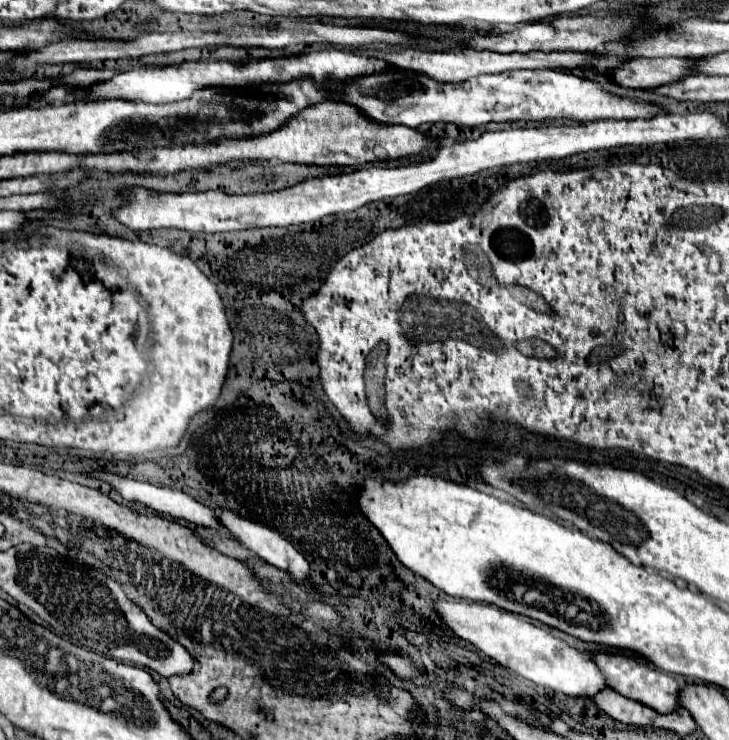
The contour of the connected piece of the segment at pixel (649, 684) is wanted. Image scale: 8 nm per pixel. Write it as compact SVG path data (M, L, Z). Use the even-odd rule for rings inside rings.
M588 653L588 657L594 661L594 665L604 673L604 677L610 681L610 687L628 697L628 699L634 699L634 701L640 701L644 703L646 707L658 711L658 713L668 713L672 709L678 707L676 703L676 693L682 685L682 681L676 681L676 677L668 675L668 673L662 673L662 671L656 671L652 665L644 663L640 657L636 655L618 655L618 653Z

